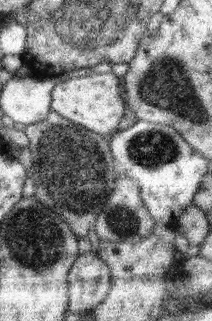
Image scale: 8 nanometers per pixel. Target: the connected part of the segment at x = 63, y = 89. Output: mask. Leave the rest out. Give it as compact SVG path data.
M114 72L90 74L59 81L51 93L51 111L59 113L87 130L108 135L118 130L120 119L126 113L126 103L122 99L120 79Z

